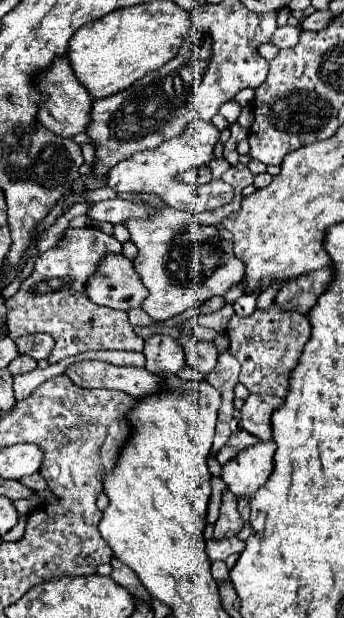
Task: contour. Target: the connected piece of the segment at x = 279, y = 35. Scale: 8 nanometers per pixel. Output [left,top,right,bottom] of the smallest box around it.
[270,26,300,48]

